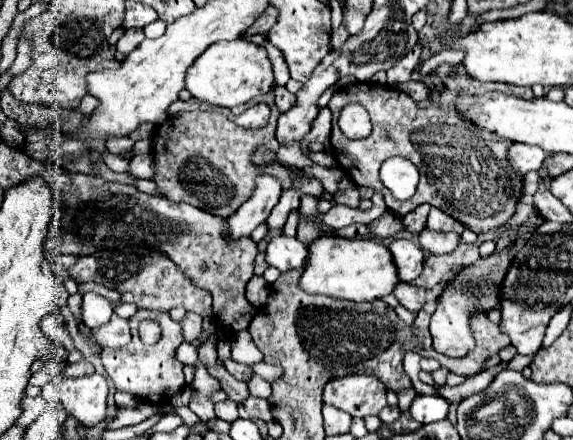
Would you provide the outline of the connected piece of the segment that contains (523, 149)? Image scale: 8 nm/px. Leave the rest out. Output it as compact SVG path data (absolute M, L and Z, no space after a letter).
M513 144L509 148L509 162L511 166L517 170L517 174L527 174L529 170L539 170L543 160L545 160L545 152L541 152L541 148L537 148L535 144Z

